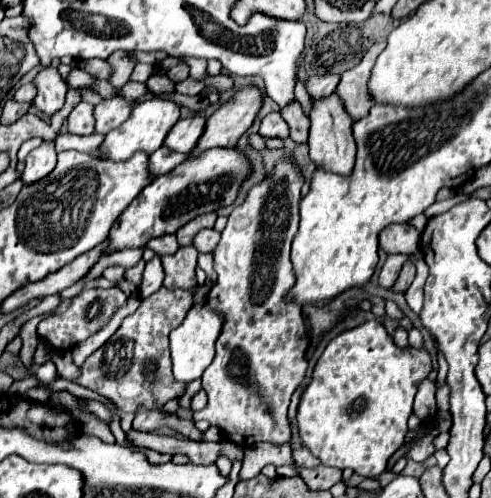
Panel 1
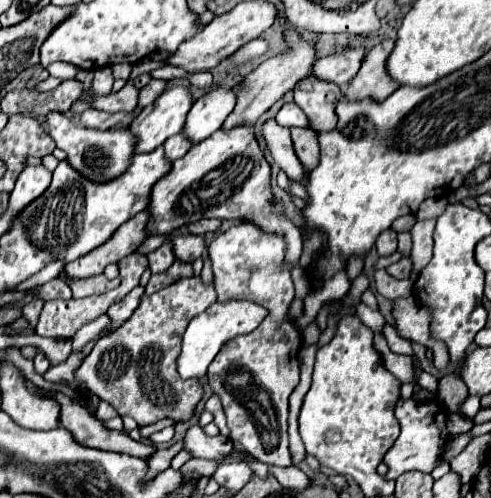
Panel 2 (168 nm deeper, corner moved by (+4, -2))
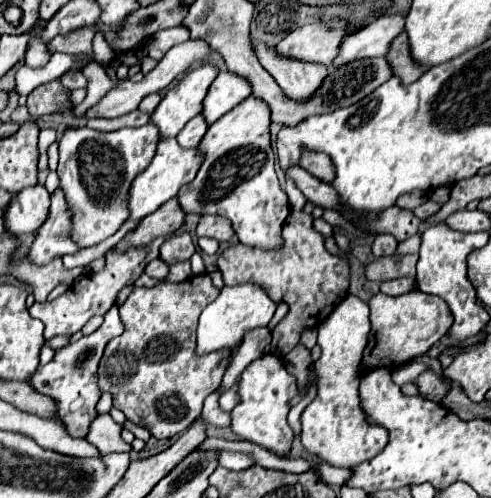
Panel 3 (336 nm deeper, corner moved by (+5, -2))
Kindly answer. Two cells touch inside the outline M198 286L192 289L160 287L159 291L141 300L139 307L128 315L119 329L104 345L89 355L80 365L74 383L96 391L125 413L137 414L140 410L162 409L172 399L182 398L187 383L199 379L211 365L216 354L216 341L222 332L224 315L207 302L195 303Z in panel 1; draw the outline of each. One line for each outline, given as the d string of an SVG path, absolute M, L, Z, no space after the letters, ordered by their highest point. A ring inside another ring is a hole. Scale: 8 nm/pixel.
M161 286L159 291L141 300L141 304L136 311L123 320L123 324L119 326L113 336L92 355L89 355L83 365L80 365L79 375L75 378L74 383L94 392L96 391L96 393L103 395L112 404L119 407L121 411L135 415L140 410L161 410L168 401L178 397L182 398L186 384L182 384L182 382L178 382L173 378L170 334L171 331L183 323L188 311L193 308L197 289L198 286L192 287L192 289L167 289Z
M207 302L194 303L183 323L170 334L170 351L173 378L182 384L190 383L203 376L216 354L216 341L222 332L224 315L209 306Z

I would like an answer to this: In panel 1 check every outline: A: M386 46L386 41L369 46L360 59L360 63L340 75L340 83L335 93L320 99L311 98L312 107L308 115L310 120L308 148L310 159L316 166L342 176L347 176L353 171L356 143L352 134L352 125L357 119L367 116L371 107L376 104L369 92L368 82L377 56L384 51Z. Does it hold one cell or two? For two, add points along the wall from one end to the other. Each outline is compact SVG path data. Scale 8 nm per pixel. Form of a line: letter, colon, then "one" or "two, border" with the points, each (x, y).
A: two, border (336, 91), (346, 113), (354, 121)

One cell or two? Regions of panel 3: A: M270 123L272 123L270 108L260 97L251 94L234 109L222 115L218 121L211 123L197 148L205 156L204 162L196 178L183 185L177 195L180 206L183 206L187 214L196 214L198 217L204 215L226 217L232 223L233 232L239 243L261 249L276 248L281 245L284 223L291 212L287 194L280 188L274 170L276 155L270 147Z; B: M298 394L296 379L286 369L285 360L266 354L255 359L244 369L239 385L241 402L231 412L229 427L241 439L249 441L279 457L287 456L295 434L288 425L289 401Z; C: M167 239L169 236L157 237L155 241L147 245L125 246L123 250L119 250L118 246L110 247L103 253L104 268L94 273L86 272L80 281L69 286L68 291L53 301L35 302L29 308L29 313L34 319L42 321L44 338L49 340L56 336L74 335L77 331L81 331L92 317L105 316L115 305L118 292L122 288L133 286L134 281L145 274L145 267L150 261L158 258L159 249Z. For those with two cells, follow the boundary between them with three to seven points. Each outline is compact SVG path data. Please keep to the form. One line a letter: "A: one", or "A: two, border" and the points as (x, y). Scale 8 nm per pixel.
A: one
B: one
C: one

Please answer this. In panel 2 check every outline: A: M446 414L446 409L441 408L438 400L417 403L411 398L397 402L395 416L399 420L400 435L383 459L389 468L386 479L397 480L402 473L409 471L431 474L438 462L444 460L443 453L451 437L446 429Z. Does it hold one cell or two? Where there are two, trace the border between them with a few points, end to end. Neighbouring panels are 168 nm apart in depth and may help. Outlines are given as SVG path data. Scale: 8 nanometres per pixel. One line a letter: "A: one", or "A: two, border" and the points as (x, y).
A: one

